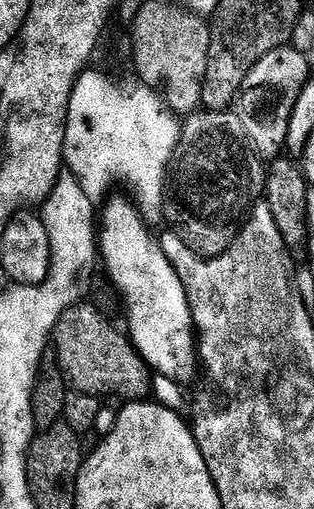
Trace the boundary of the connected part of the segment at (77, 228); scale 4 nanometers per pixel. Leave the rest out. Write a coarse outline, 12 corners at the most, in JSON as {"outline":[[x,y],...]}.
{"outline":[[70,170],[46,198],[54,331],[100,265],[94,203]]}

